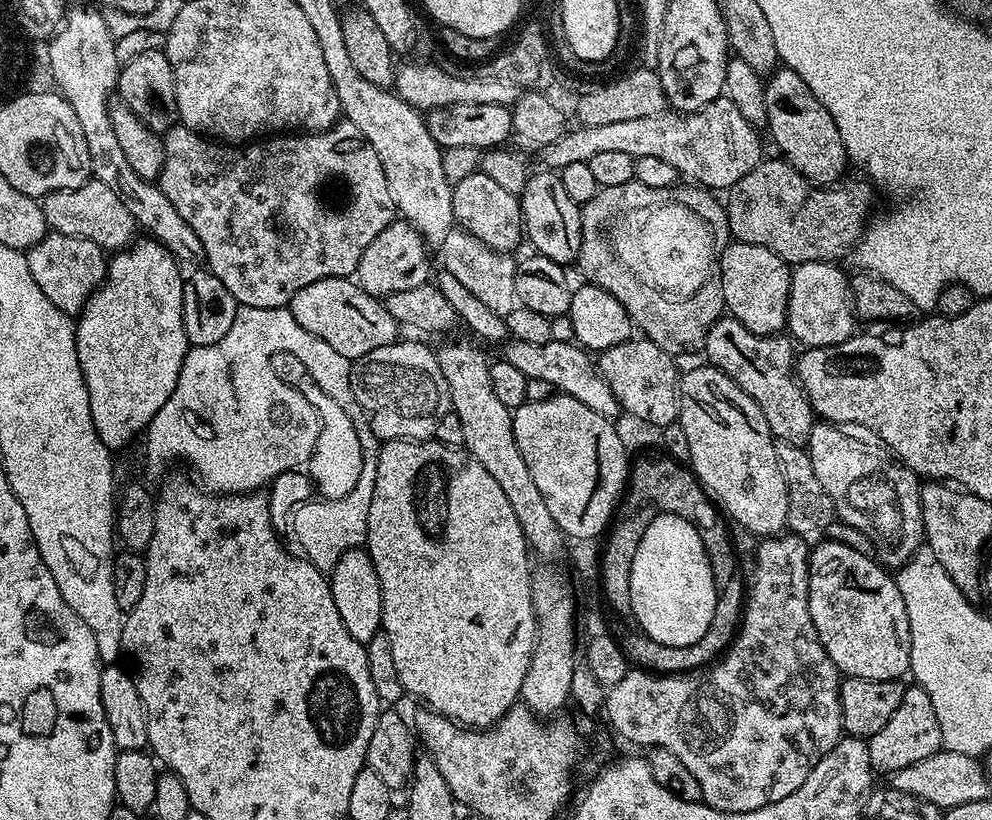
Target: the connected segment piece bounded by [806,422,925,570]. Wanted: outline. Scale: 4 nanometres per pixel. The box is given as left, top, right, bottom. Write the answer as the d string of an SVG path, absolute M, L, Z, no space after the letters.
M827 422L813 423L806 445L808 457L822 490L834 502L836 520L861 532L876 547L879 563L895 570L925 543L921 481L889 449L876 442L867 444L848 432L851 431Z

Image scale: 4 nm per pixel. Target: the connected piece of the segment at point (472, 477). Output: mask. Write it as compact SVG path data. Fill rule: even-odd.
M435 438L383 441L374 478L374 498L370 502L366 551L374 562L382 590L382 631L390 638L390 654L394 654L394 666L398 669L398 678L402 678L405 693L409 697L417 696L424 703L421 705L449 716L466 728L491 728L498 723L520 700L522 682L530 670L530 658L536 645L536 611L532 601L534 573L528 569L528 539L498 482L494 482L494 478L490 478L485 468L464 448L439 444Z

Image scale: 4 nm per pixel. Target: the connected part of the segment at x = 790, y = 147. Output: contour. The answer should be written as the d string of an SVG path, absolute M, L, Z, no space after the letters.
M780 66L764 85L766 110L768 111L767 131L772 131L772 140L780 147L779 155L792 164L812 184L832 186L845 175L844 167L850 161L846 146L842 146L842 134L830 118L830 110L814 98L814 90L794 74L794 70Z

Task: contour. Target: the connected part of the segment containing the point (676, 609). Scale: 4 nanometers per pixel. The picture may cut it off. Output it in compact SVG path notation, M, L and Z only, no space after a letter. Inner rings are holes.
M660 512L653 515L634 550L634 562L630 566L631 619L640 623L639 631L662 646L691 646L710 627L717 595L718 579L711 574L697 528L685 518L676 517L672 513Z

